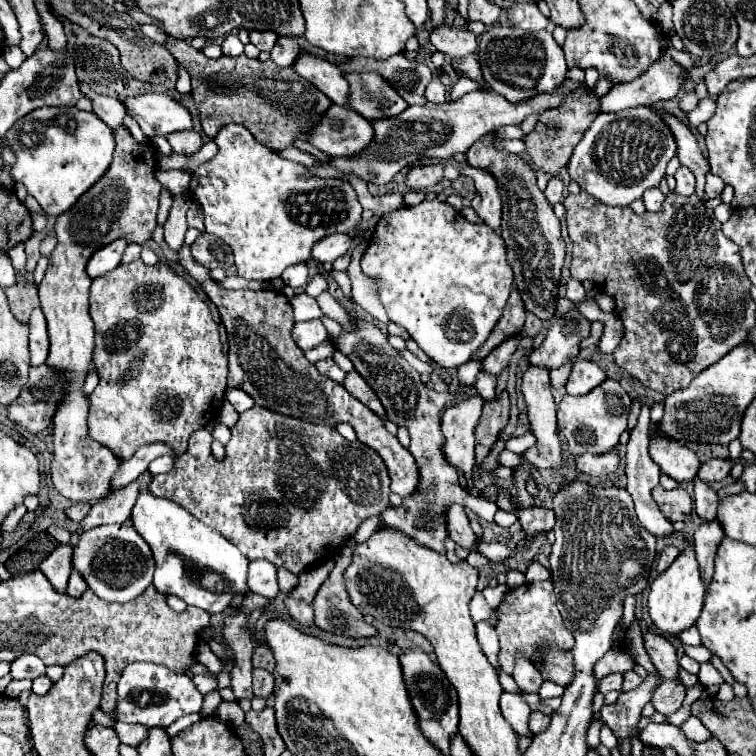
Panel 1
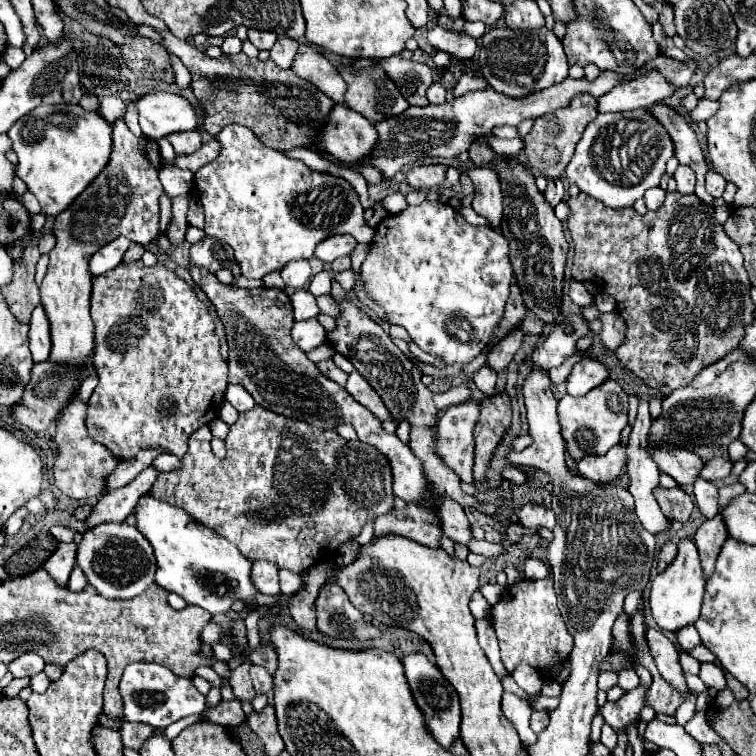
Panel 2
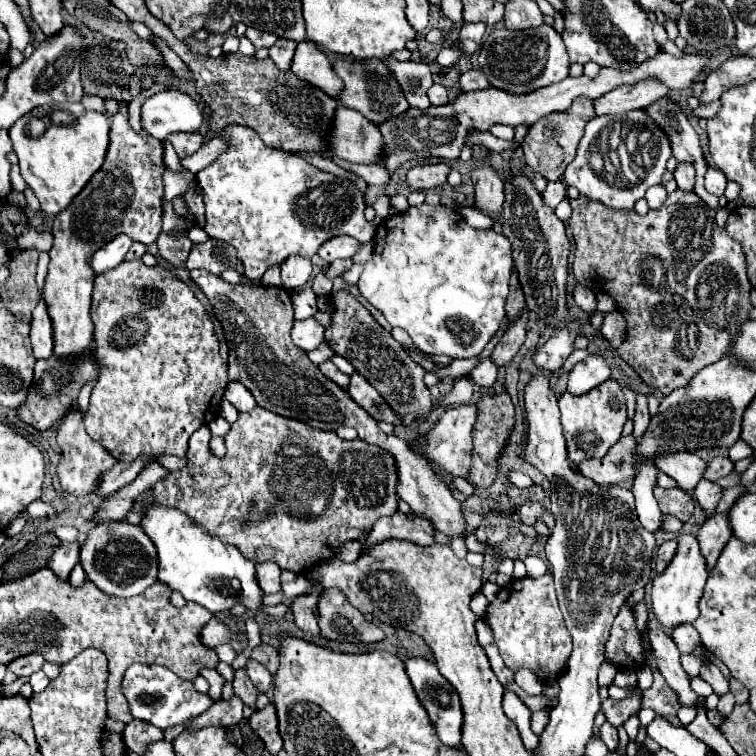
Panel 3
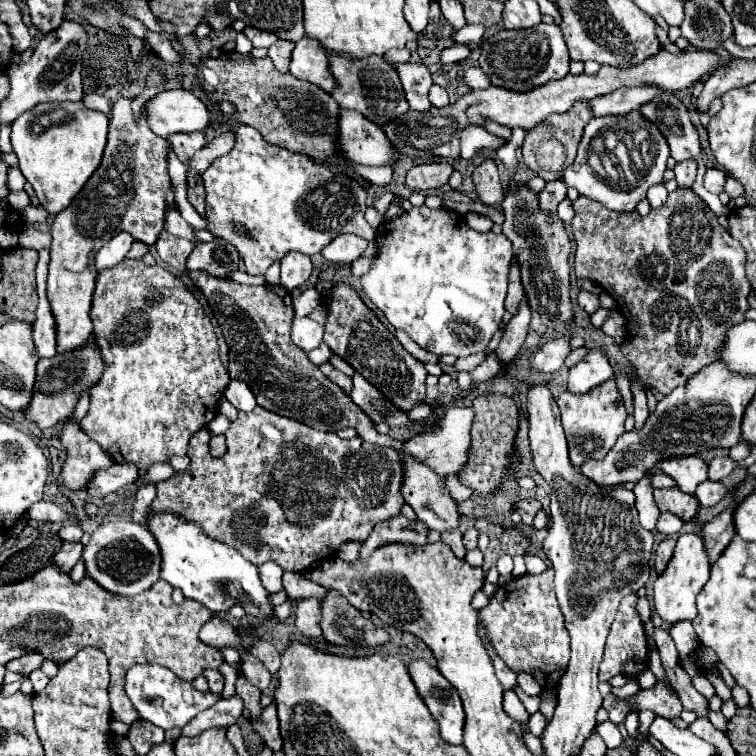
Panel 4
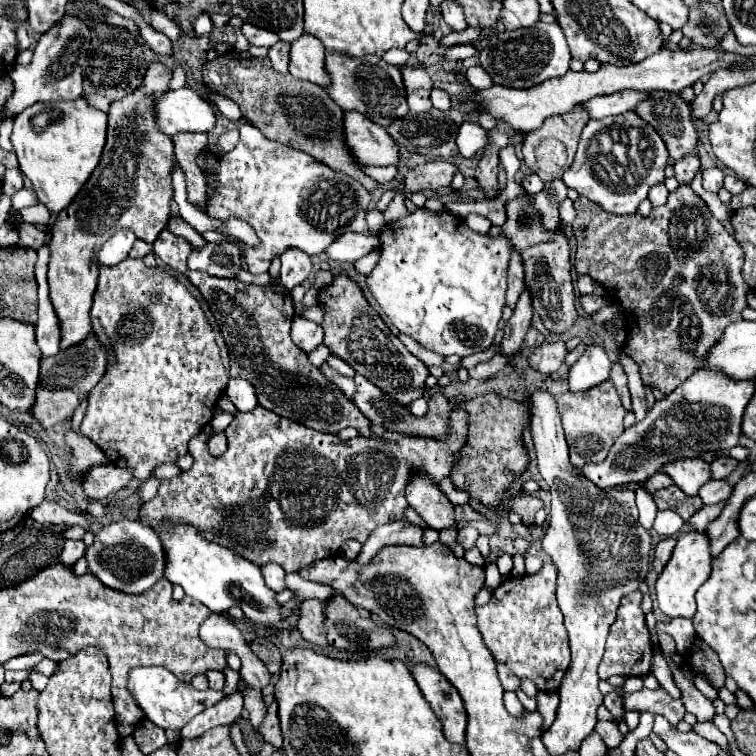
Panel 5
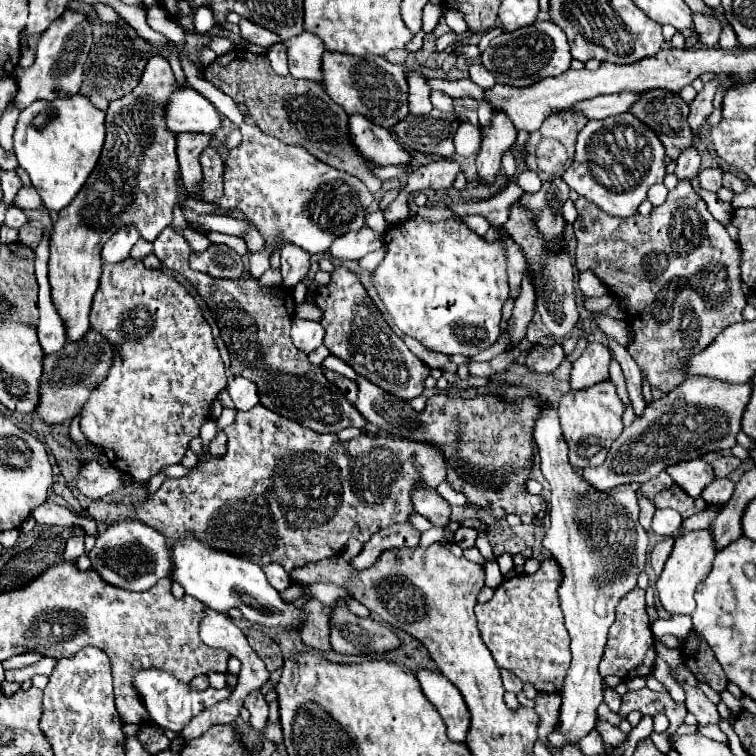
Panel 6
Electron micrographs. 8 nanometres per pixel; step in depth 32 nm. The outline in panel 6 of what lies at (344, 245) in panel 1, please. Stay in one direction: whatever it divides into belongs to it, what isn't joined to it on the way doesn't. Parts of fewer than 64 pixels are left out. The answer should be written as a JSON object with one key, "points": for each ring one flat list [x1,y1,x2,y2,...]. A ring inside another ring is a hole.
{"points":[[364,226,358,232,348,232,348,234,340,236,340,240,334,240,330,254,340,260,358,260,358,258,366,256,368,252,384,248,384,244,386,242,384,242,382,234]]}

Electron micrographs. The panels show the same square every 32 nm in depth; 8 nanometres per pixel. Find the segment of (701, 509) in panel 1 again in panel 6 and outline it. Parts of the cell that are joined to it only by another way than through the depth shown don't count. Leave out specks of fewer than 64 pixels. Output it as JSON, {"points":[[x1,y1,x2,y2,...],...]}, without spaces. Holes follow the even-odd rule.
{"points":[[718,478,708,488,704,488,702,498,708,504,726,504,732,498,734,488,736,488,736,484,730,478]]}

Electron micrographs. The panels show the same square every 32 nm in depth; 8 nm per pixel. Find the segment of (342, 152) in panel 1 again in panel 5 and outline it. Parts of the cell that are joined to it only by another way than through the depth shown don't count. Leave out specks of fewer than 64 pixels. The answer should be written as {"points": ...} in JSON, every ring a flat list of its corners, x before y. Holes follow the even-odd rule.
{"points":[[346,112,348,146,356,152,356,160,366,166,390,166,402,160,398,146,386,128,380,128,356,112]]}

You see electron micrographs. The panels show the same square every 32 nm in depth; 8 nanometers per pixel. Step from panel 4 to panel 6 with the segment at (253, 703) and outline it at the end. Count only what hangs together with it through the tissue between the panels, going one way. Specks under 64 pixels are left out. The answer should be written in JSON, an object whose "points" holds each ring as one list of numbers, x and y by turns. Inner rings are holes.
{"points":[[260,690,252,692,252,694,244,700,244,706,246,706,248,712,250,712,250,724,258,724,260,730,266,728,266,720,268,720,268,704,266,704,264,696,260,694]]}

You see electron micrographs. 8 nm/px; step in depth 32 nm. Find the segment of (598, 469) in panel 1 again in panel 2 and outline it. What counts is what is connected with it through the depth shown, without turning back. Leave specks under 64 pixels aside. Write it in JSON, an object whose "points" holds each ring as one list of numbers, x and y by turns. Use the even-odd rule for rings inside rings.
{"points":[[620,442,604,456,586,456,578,462,578,472,596,484,610,484,628,476,628,442]]}

